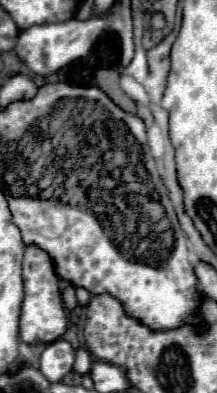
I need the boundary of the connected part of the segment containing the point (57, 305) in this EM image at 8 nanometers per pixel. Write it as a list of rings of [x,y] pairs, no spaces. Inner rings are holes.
[[[35,244],[25,246],[25,256],[23,256],[23,286],[25,286],[25,300],[21,308],[21,340],[27,344],[49,344],[55,342],[63,336],[67,330],[67,314],[61,302],[61,292],[59,292],[59,278],[55,272],[53,258],[41,250]]]

